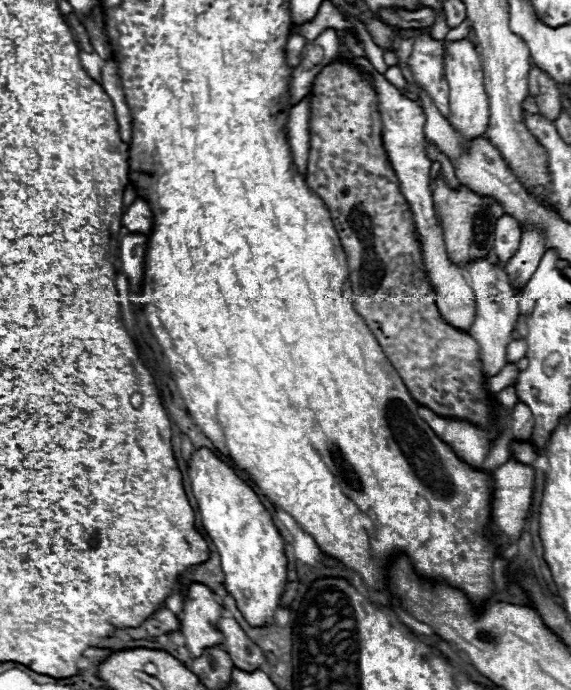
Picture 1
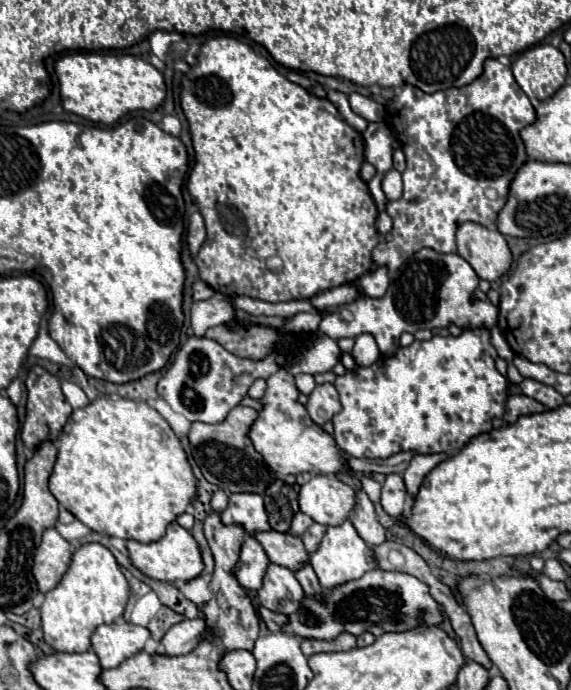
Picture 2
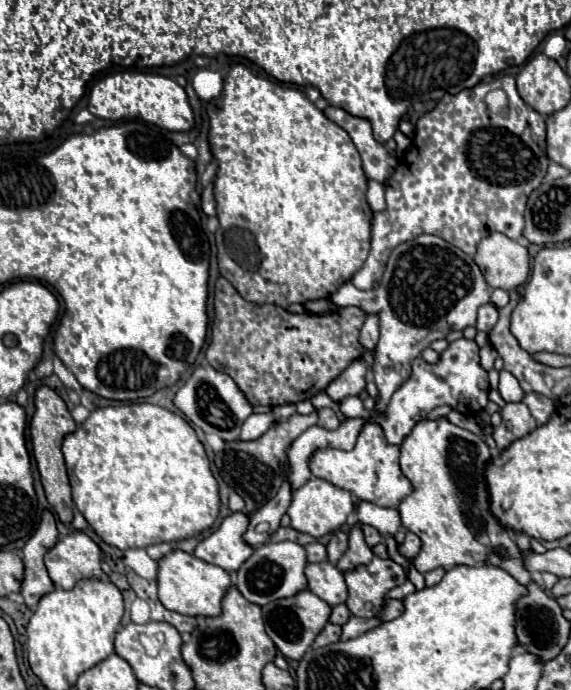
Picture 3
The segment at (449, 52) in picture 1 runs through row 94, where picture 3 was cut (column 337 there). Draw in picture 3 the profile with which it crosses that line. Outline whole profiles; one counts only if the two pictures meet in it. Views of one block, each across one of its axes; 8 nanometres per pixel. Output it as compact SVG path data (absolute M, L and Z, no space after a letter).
M366 422L358 434L356 446L350 452L320 448L314 452L310 460L310 470L316 478L322 478L342 490L348 490L350 494L356 494L364 502L396 508L414 490L412 482L402 474L398 458L400 458L400 448L386 442L380 424Z

